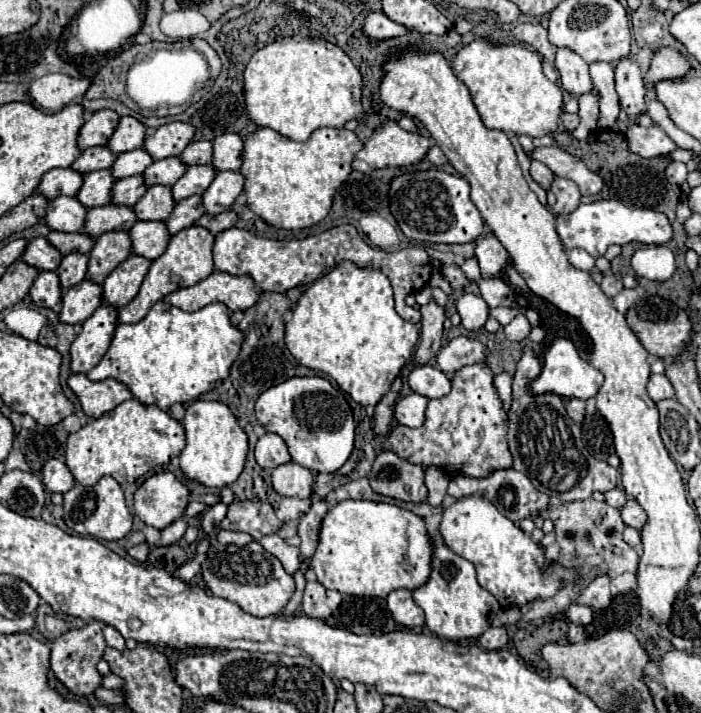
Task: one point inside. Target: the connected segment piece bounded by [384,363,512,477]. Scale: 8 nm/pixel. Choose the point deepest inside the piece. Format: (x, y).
(465, 431)

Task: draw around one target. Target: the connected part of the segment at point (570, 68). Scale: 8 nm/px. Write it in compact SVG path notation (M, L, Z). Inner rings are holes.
M560 47L556 53L556 69L560 71L560 81L564 89L570 91L572 95L578 97L582 93L596 91L588 77L588 63L574 51Z

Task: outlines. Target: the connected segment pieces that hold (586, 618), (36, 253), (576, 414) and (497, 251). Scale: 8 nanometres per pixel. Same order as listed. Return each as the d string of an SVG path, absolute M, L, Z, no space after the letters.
M574 603L572 609L566 611L566 615L568 615L568 619L570 619L572 623L588 625L588 623L592 621L592 617L594 617L594 609L588 607L588 605L578 605L578 603Z
M38 237L28 243L28 247L22 255L22 261L38 267L40 271L54 271L54 269L58 269L62 255L54 245L48 243L46 237Z
M568 399L566 401L566 411L576 423L582 423L582 419L584 419L584 401L582 399Z
M486 233L476 241L476 259L480 265L482 277L494 279L494 277L500 277L504 267L508 265L508 251L500 245L500 241L492 233Z

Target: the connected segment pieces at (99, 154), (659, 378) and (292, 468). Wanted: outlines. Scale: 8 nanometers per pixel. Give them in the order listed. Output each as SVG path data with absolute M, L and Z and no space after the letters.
M98 145L84 149L84 153L72 163L72 169L80 173L90 173L98 169L110 169L114 161L116 161L116 153L110 151L106 145Z
M650 375L650 381L648 381L648 395L654 403L662 401L662 399L670 399L674 397L674 389L668 381L666 375Z
M296 463L280 465L272 471L274 491L282 497L310 497L312 495L312 473Z

